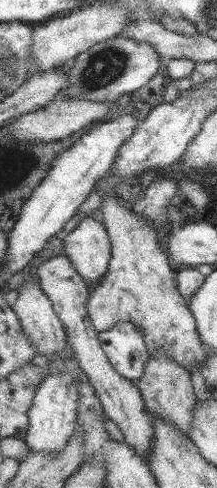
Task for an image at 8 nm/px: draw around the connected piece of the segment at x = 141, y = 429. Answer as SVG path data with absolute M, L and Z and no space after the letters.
M54 252L52 256L54 256L52 260L48 260L44 266L37 268L37 275L40 278L39 282L41 283L42 290L53 301L54 310L58 313L62 324L66 326L69 346L74 350L74 356L82 367L82 370L93 382L94 388L97 390L98 396L105 406L105 414L119 427L125 436L125 442L138 453L138 456L146 458L153 445L154 427L153 417L146 411L141 388L137 382L128 380L113 367L107 352L102 348L101 338L99 337L97 328L94 326L93 320L90 318L89 308L87 307L92 292L88 289L88 282L86 282L85 277L74 268L73 261L65 253Z

